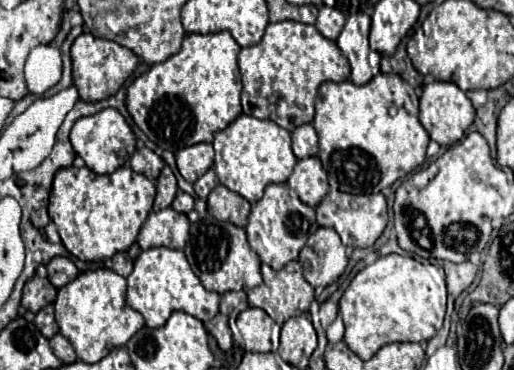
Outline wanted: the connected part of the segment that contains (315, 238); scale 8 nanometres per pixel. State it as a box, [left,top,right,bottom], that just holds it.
[300,228,348,288]

